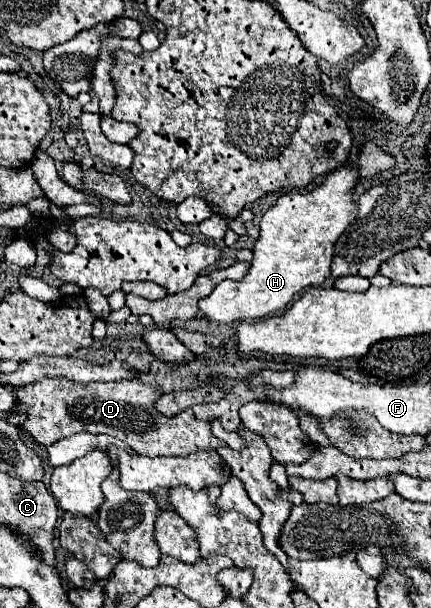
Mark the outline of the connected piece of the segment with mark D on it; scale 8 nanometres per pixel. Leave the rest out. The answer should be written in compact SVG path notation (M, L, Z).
M65 377L45 379L17 389L17 413L27 413L23 429L35 437L37 443L49 447L55 441L75 433L103 433L125 441L131 449L161 453L161 455L191 455L197 449L225 447L211 431L209 421L195 419L187 409L175 417L165 417L155 409L159 393L141 379L121 379L113 383L75 383Z

